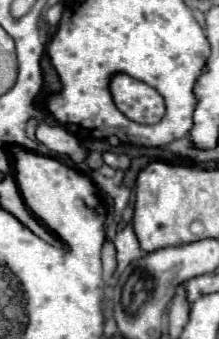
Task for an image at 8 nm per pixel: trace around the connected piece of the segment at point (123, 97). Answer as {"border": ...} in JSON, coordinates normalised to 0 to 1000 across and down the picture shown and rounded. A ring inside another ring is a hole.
{"border":[[[530,218],[511,224],[502,242],[502,271],[521,283],[530,313],[566,330],[566,342],[584,342],[594,354],[630,360],[630,366],[708,366],[721,363],[758,330],[749,292],[712,265],[639,236],[603,236],[603,224],[566,224],[566,218]]]}

